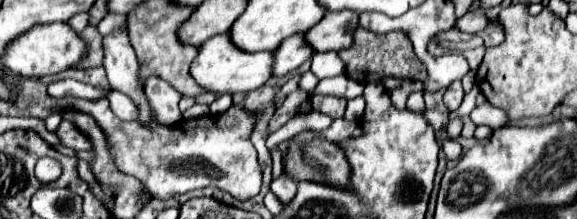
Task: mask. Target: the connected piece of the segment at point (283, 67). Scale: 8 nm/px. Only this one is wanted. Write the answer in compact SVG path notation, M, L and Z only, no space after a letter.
M293 35L291 39L285 39L273 53L273 67L271 73L273 77L283 77L289 71L297 69L301 63L305 63L307 59L311 59L313 51L311 47L305 43L303 35Z

